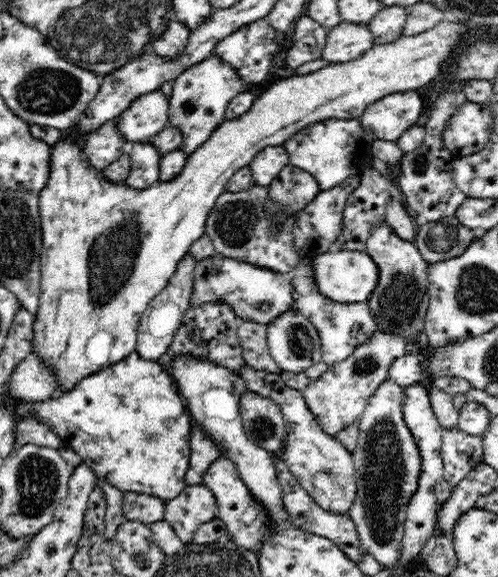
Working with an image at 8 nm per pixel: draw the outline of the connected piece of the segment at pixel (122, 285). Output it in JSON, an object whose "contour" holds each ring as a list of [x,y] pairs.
{"contour":[[[444,20],[438,23],[436,27],[430,28],[428,31],[423,31],[418,35],[406,36],[402,35],[392,41],[392,43],[383,43],[382,45],[374,44],[372,49],[368,49],[358,59],[341,63],[328,64],[322,69],[299,75],[298,77],[290,77],[284,79],[280,83],[274,83],[268,91],[262,93],[262,97],[255,99],[252,108],[246,113],[239,115],[236,119],[224,120],[213,132],[212,135],[204,142],[194,153],[187,154],[186,165],[182,169],[182,173],[178,174],[170,181],[158,180],[146,189],[134,189],[124,185],[124,183],[115,183],[107,180],[104,175],[98,171],[86,158],[82,146],[82,138],[71,136],[71,134],[64,134],[62,138],[51,145],[52,151],[52,167],[50,168],[49,178],[46,185],[39,191],[39,216],[42,228],[42,243],[43,248],[40,254],[41,261],[41,294],[39,300],[39,307],[34,321],[34,347],[33,352],[39,356],[39,359],[51,368],[55,374],[55,393],[62,395],[69,393],[82,378],[96,375],[98,371],[104,371],[108,367],[112,367],[114,363],[121,362],[130,354],[135,352],[137,346],[138,327],[142,319],[142,314],[146,312],[150,303],[158,296],[164,288],[168,285],[170,278],[177,270],[178,262],[185,257],[185,253],[189,251],[190,245],[196,241],[201,235],[205,233],[206,221],[209,213],[213,210],[216,198],[220,197],[226,192],[226,184],[230,177],[236,171],[246,167],[249,163],[268,146],[283,145],[286,140],[289,140],[298,131],[303,130],[306,126],[313,123],[324,122],[325,119],[354,119],[354,117],[361,117],[364,110],[370,105],[376,103],[385,95],[400,93],[404,91],[417,90],[424,85],[428,85],[434,77],[438,77],[446,65],[452,63],[454,57],[460,53],[460,49],[465,47],[464,39],[468,37],[468,25],[462,25],[460,21]]]}

